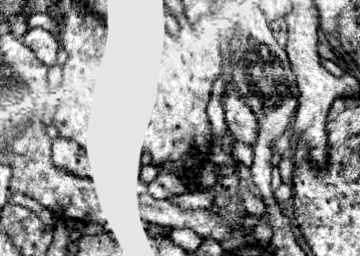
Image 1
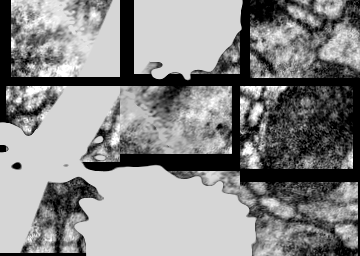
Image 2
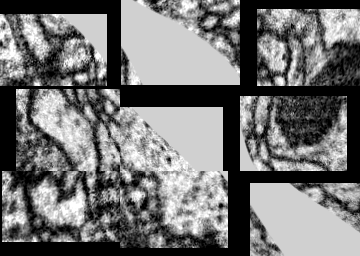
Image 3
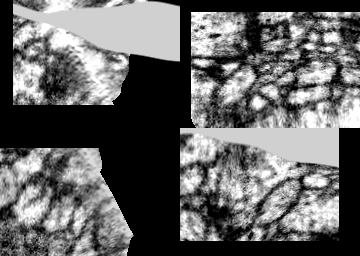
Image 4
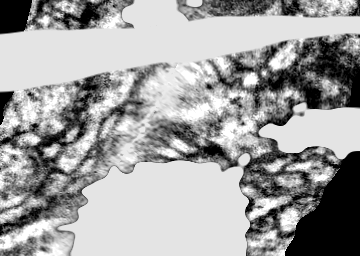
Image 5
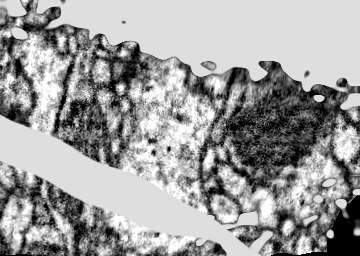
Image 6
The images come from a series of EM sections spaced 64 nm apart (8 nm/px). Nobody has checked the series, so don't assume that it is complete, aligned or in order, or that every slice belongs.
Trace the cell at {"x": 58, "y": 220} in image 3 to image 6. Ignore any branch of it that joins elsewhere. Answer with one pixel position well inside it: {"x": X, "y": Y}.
{"x": 0, "y": 169}

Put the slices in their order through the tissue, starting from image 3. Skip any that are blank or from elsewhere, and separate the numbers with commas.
3, 6, 1, 5, 2, 4

